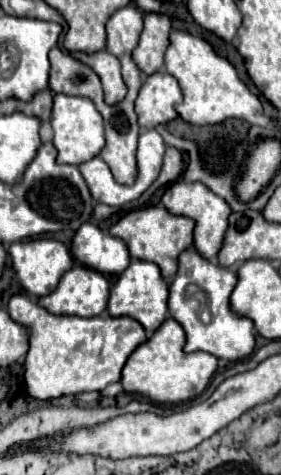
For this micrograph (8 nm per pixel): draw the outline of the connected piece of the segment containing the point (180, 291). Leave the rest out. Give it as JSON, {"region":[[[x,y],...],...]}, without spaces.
{"region":[[[194,248],[178,256],[178,272],[170,284],[168,312],[186,332],[186,352],[208,352],[218,360],[240,362],[254,350],[254,324],[230,310],[230,290],[234,290],[236,272],[202,258]]]}

